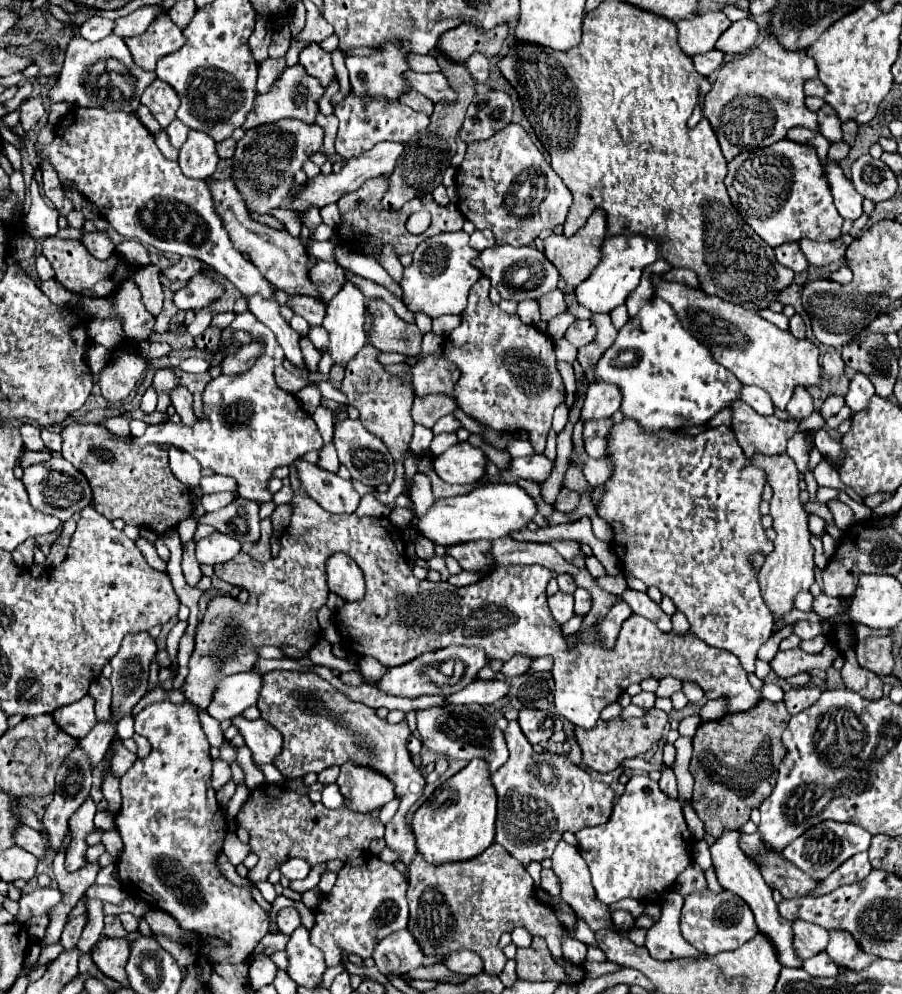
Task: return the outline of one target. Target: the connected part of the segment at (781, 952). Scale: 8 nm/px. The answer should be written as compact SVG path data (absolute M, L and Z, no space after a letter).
M723 830L723 834L717 836L715 842L709 846L711 858L713 858L713 868L717 872L717 880L719 880L719 884L725 890L735 892L737 896L741 896L751 906L751 910L755 914L755 922L759 926L759 932L771 938L771 942L777 948L779 962L783 966L801 966L801 960L793 952L793 930L791 930L791 922L785 920L785 918L781 918L781 914L777 910L777 904L775 904L775 900L771 896L773 888L763 880L761 872L757 870L757 864L741 850L739 838L741 838L741 832L739 830Z

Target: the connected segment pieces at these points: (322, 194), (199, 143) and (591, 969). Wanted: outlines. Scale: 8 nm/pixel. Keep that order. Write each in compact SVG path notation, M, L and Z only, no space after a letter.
M379 142L377 146L373 146L373 150L365 152L361 158L347 160L339 174L329 174L329 176L319 174L317 178L313 178L313 180L309 180L309 182L307 182L307 186L299 192L299 196L297 196L297 200L293 202L293 206L291 206L291 208L293 208L297 214L301 214L303 210L307 210L311 204L315 204L315 206L319 206L319 208L321 208L321 206L325 206L325 204L337 202L343 194L357 190L357 188L359 188L367 178L375 178L375 176L389 176L389 174L393 172L395 164L397 164L397 160L399 160L401 152L403 152L403 146L405 146L405 144L401 144L401 142Z
M197 130L189 132L189 138L179 150L179 166L189 178L209 178L217 168L219 156L213 138Z
M583 962L583 968L585 968L585 972L587 972L587 976L589 978L599 978L599 976L603 976L603 974L609 974L609 972L617 972L621 966L617 966L617 964L613 964L613 962L603 962L603 964L589 964L589 962Z

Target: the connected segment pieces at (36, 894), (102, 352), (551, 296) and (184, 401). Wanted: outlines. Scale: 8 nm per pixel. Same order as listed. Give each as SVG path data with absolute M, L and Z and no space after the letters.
M37 888L29 894L23 894L19 900L19 920L27 922L33 916L47 914L63 900L63 892L57 888Z
M91 344L89 350L87 350L87 362L89 362L89 368L93 374L99 374L101 368L107 364L107 358L109 358L109 352L99 346L99 344Z
M553 290L545 296L541 296L539 308L541 308L541 320L549 322L553 316L565 312L565 294L561 290Z
M179 386L179 388L173 390L173 394L171 394L171 404L175 406L177 414L181 416L181 422L185 422L185 424L191 426L193 422L199 420L199 418L195 416L195 412L193 412L193 396L191 396L191 392L189 392L185 386Z

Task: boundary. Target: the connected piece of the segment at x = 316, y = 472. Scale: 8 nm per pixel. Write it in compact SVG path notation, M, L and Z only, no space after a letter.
M305 460L293 462L301 488L327 512L333 514L353 514L361 502L361 496L355 492L349 480L339 478L321 470L317 464Z

